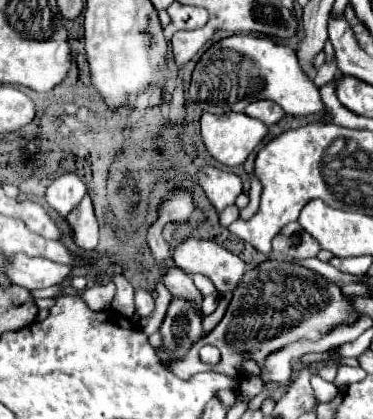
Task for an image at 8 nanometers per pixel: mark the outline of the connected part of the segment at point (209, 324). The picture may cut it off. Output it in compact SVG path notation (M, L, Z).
M233 292L225 293L225 296L219 301L217 309L209 316L203 319L203 334L211 332L223 318L226 309L233 297Z

